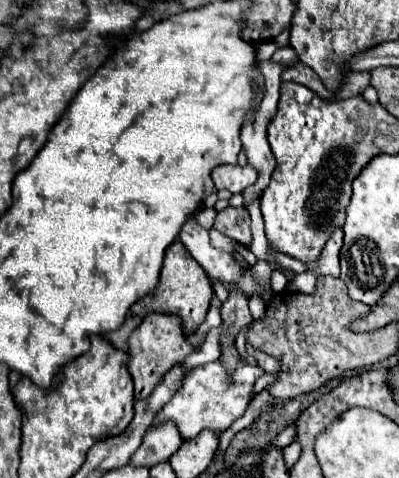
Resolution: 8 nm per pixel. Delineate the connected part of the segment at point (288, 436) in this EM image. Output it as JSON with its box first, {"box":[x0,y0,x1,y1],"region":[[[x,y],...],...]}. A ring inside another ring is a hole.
{"box":[272,424,296,448],"region":[[[290,424],[276,440],[272,440],[272,446],[284,448],[284,446],[288,446],[288,444],[294,440],[294,436],[296,436],[296,424]]]}

